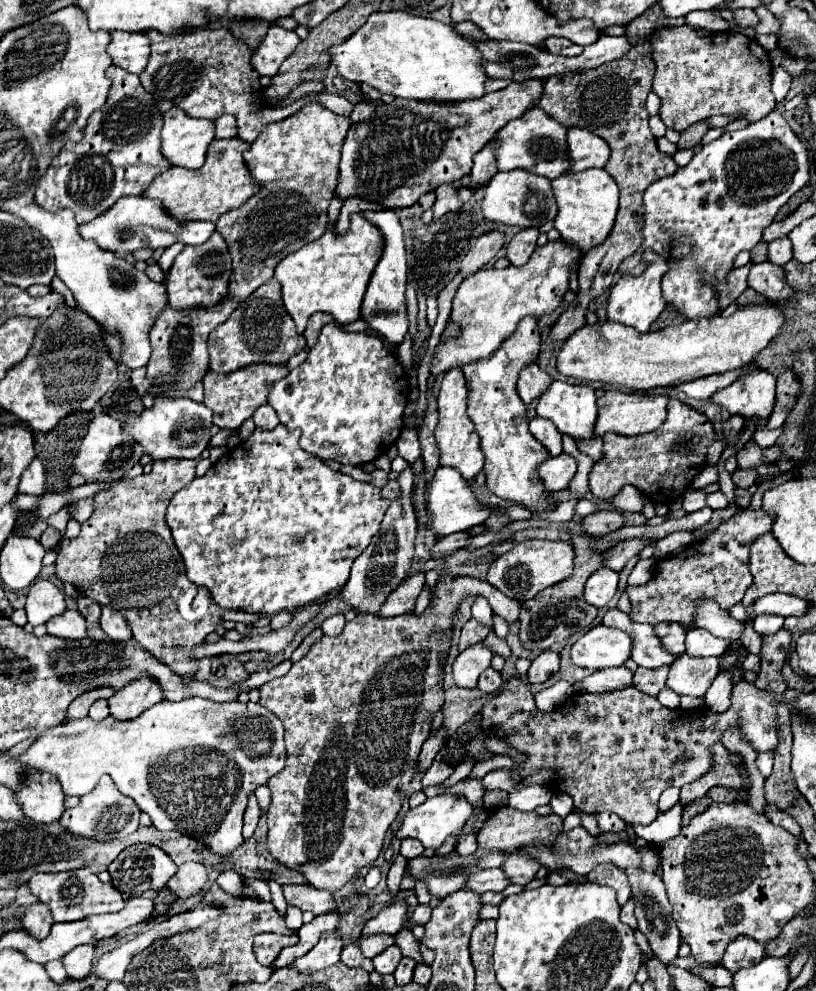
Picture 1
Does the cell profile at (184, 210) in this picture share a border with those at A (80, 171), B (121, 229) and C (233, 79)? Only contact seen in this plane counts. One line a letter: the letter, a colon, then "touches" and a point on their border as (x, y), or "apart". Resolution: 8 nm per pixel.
A: touches (155, 176)
B: touches (174, 217)
C: touches (242, 139)

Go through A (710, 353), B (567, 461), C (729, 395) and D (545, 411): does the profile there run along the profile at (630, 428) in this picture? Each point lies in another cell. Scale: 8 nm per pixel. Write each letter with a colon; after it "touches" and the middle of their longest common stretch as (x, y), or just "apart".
A: touches (626, 389)
B: apart
C: apart
D: touches (595, 418)

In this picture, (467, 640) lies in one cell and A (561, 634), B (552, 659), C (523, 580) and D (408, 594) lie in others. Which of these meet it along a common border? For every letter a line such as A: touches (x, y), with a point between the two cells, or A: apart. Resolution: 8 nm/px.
A: apart
B: apart
C: apart
D: apart

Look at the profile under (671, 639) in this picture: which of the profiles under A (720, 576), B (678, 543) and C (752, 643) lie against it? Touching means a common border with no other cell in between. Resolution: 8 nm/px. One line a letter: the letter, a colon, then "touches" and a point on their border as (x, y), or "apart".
A: touches (671, 621)
B: apart
C: apart

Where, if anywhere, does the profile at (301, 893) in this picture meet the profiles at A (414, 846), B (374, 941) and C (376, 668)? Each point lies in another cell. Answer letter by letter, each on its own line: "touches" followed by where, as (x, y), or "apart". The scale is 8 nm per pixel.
A: apart
B: apart
C: touches (320, 889)

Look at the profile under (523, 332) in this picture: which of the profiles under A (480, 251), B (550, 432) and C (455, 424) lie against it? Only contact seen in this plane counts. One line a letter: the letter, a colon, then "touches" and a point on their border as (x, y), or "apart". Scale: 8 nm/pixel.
A: apart
B: touches (537, 439)
C: touches (471, 420)

